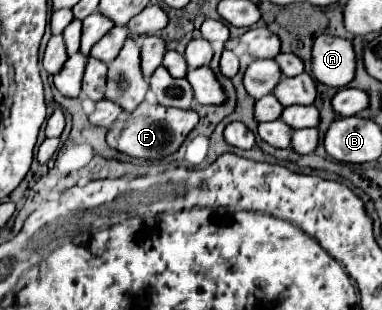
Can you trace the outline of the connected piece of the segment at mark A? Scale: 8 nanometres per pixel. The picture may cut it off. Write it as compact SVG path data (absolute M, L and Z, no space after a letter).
M318 35L312 43L312 77L330 87L346 87L354 79L356 55L348 39Z

